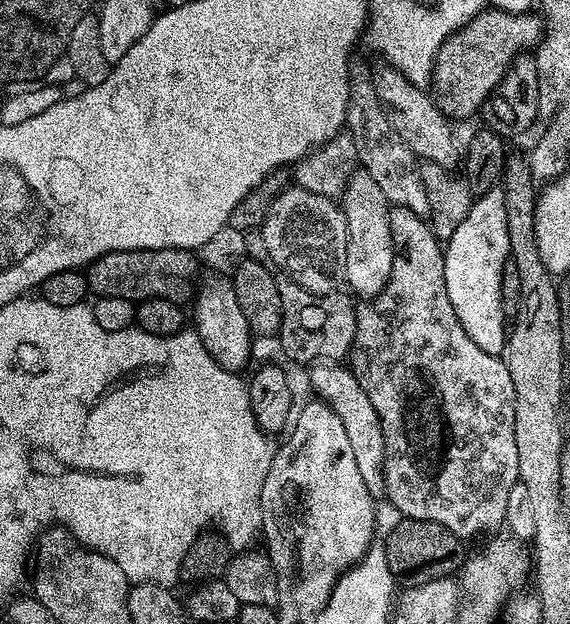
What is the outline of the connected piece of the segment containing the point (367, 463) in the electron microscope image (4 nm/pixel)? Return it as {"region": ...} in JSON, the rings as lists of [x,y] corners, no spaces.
{"region":[[[313,364],[308,367],[309,382],[313,385],[313,394],[326,402],[335,415],[343,422],[348,442],[355,455],[356,467],[371,494],[381,496],[385,493],[385,441],[383,428],[379,424],[379,412],[375,412],[371,400],[367,400],[367,392],[359,388],[359,380],[352,369],[345,364]]]}

